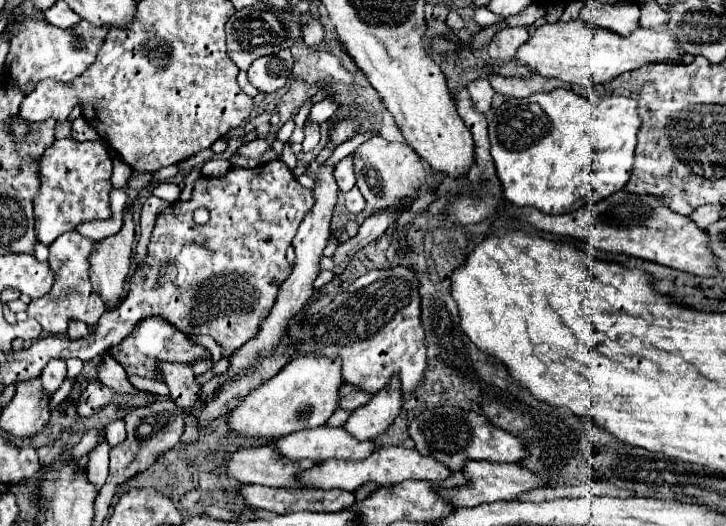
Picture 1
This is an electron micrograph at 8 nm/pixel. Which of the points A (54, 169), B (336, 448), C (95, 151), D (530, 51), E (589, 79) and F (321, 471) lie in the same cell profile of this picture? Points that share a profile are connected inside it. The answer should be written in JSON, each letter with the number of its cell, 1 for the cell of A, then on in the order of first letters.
{"A":1,"B":2,"C":1,"D":3,"E":3,"F":4}

